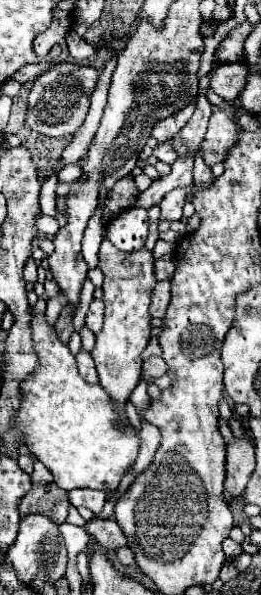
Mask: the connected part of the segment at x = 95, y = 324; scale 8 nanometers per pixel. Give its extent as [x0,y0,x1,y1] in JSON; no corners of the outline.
[86,299,104,333]

